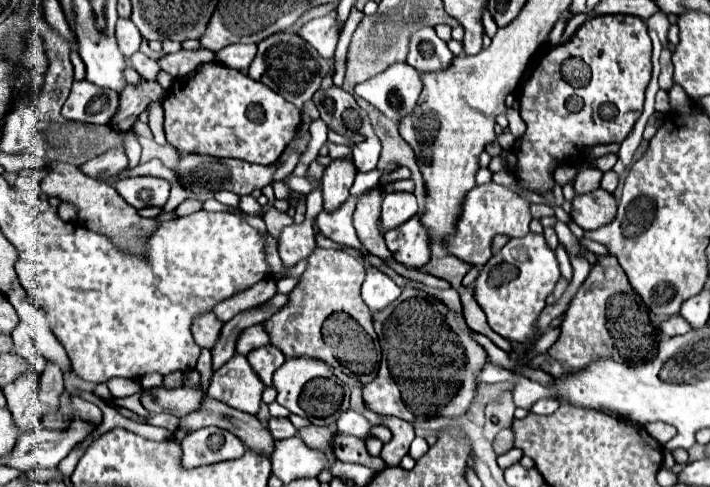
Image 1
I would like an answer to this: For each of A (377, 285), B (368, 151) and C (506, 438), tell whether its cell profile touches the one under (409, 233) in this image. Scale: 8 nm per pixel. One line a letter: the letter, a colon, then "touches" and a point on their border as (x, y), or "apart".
A: apart
B: apart
C: apart

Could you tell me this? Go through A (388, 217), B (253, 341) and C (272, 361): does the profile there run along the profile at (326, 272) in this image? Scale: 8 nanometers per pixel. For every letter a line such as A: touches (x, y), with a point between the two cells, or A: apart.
A: apart
B: touches (267, 332)
C: touches (279, 349)

